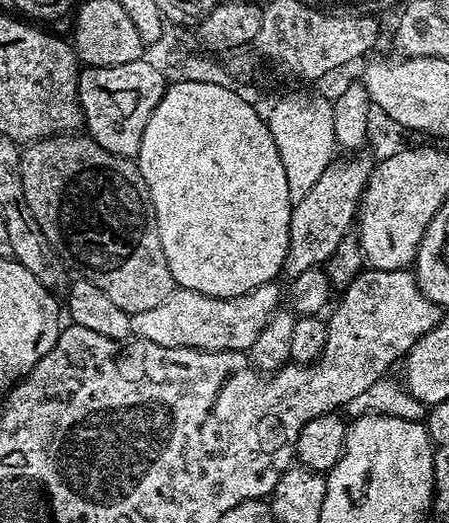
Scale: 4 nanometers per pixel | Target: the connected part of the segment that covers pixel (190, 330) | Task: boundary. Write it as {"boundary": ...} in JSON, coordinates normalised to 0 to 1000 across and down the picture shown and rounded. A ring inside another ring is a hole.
{"boundary":[[[615,541],[588,543],[539,566],[523,570],[479,570],[443,562],[434,554],[388,549],[385,558],[356,585],[339,593],[310,593],[290,602],[292,631],[307,650],[345,654],[345,662],[365,665],[432,665],[454,673],[546,673],[577,646],[577,631],[595,623],[610,597],[619,595],[626,558]]]}

